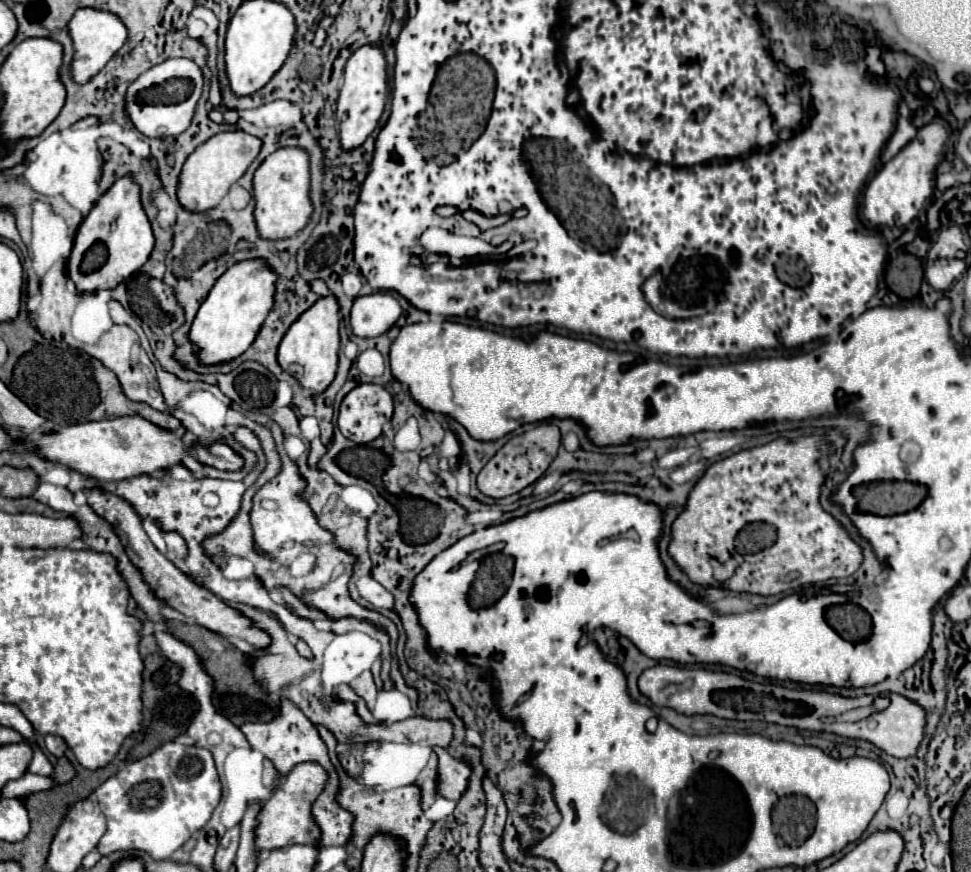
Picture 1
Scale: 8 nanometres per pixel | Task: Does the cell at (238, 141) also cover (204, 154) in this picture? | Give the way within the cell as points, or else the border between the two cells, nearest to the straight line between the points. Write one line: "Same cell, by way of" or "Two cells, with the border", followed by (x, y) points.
Same cell, by way of (221, 148)

